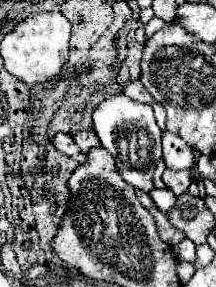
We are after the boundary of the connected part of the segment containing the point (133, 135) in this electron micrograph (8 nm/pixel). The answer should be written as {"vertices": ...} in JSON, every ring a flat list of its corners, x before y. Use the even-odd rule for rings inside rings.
{"vertices":[[114,94,112,98,104,100,94,110,92,120,94,120,96,136,100,138,102,146,114,156,118,172,122,174,122,178,128,184,132,184,144,192,154,190,152,176,154,176,156,162,162,156,162,144,160,144,162,134,160,134,160,128,156,124,152,106,134,102,134,100,126,98,124,94]]}

